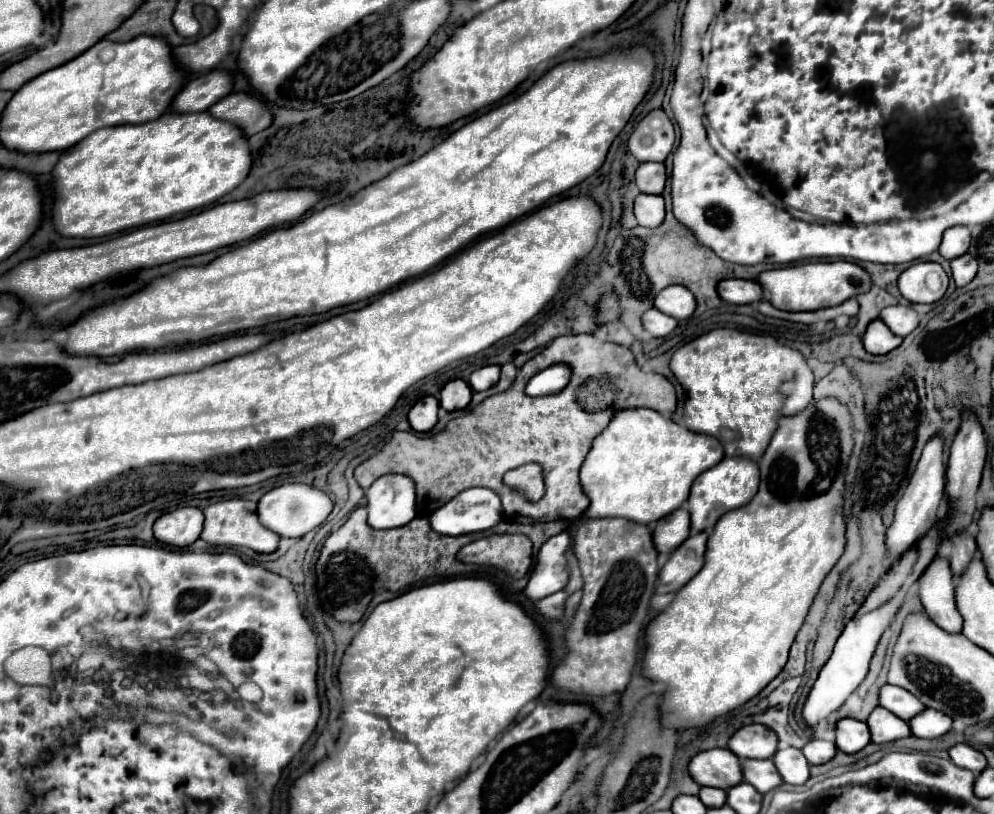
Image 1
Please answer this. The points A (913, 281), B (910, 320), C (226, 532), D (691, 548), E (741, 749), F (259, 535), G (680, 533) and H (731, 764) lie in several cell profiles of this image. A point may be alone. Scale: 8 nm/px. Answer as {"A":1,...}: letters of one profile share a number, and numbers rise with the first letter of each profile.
{"A":1,"B":2,"C":3,"D":4,"E":5,"F":3,"G":6,"H":7}

